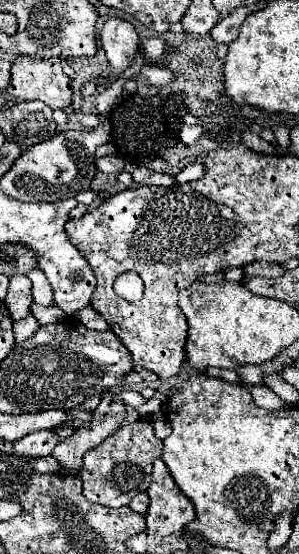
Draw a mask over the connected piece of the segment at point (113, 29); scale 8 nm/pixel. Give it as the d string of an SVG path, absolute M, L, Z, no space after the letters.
M109 17L99 31L101 47L111 59L111 77L119 77L131 63L135 53L139 51L139 35L135 27L121 17Z

